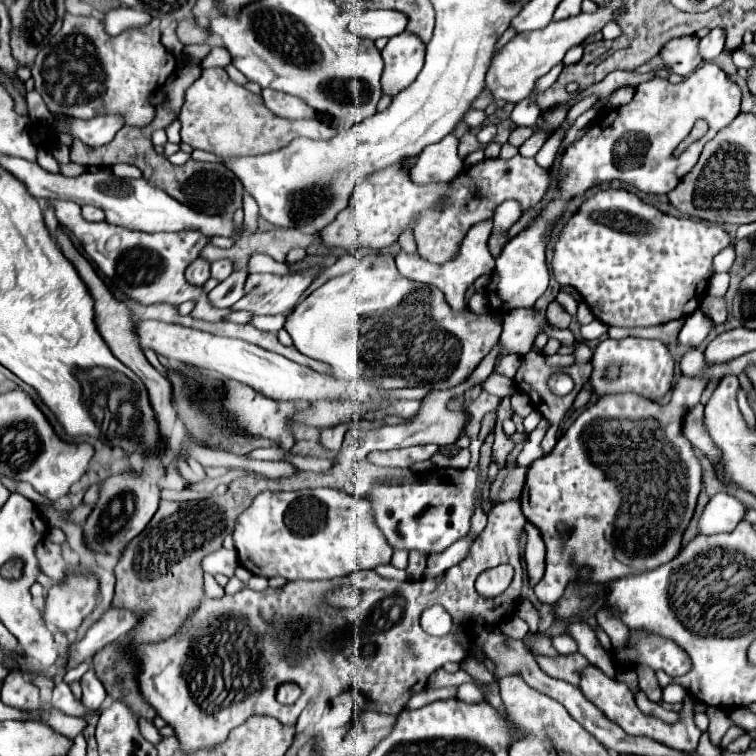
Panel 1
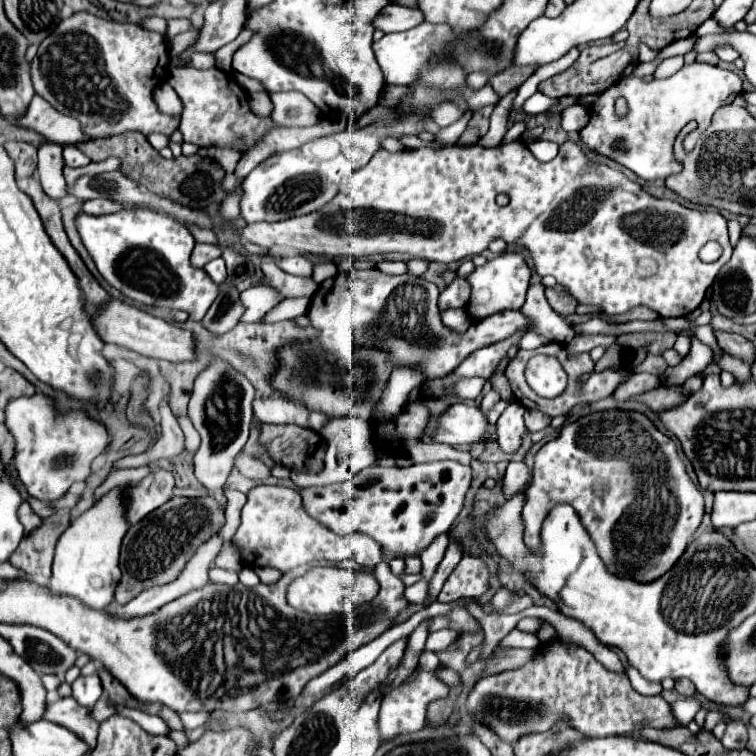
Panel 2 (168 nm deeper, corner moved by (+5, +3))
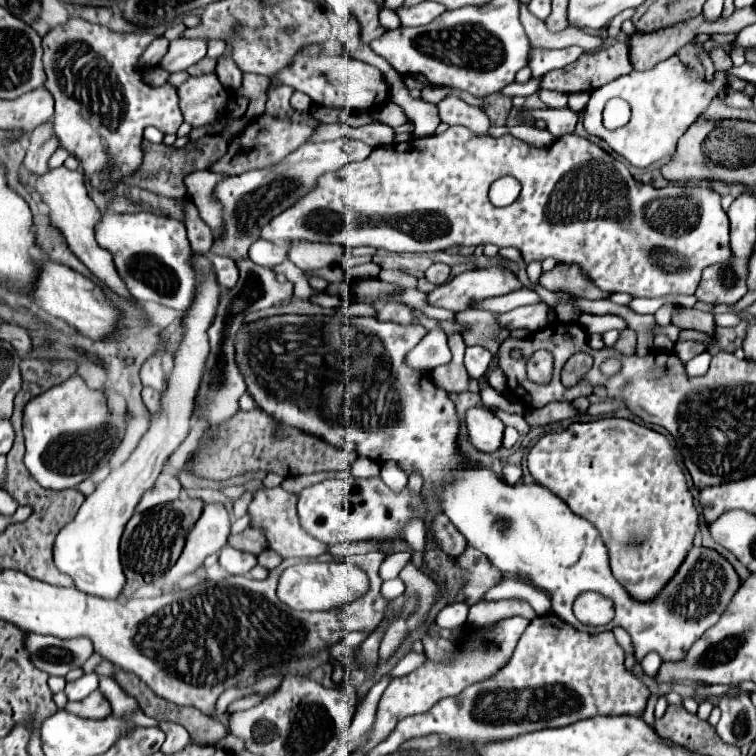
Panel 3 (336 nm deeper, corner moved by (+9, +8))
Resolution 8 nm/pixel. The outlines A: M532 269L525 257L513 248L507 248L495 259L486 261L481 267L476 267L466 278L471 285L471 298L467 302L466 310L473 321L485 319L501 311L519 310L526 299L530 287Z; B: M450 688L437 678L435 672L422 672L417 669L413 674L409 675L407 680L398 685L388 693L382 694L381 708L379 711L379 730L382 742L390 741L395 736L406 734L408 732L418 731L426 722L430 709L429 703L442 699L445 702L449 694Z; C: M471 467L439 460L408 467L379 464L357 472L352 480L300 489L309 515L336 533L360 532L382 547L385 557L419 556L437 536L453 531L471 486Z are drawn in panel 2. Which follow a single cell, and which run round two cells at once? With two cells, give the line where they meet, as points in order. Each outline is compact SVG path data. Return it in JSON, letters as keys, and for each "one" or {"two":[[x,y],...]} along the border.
{"A":"one","B":"one","C":"one"}

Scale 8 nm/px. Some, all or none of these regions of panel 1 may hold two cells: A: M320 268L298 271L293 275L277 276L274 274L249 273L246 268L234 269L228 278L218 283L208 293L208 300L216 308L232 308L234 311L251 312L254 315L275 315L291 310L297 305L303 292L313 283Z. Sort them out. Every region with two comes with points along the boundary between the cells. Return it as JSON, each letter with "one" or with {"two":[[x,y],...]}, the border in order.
{"A":{"two":[[249,273],[244,282],[241,297],[230,307]]}}

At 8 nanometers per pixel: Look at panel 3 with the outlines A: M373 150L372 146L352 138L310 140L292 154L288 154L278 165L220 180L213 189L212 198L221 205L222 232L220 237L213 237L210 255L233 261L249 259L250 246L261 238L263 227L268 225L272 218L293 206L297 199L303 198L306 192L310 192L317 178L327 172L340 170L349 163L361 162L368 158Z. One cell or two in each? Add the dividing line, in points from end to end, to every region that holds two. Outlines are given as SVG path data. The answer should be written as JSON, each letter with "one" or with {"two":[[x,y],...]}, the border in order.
{"A":"one"}

